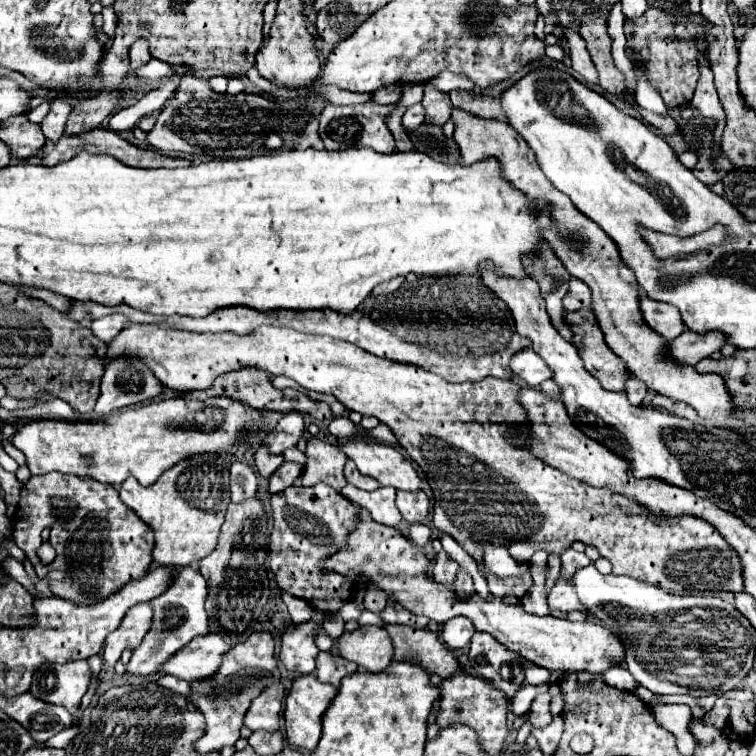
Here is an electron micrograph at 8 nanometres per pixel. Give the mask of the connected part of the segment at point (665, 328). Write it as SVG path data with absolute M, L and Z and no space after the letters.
M644 291L640 295L640 309L644 313L646 323L650 323L650 327L660 335L664 335L666 339L676 339L686 329L684 323L680 321L682 315L676 307L652 301Z

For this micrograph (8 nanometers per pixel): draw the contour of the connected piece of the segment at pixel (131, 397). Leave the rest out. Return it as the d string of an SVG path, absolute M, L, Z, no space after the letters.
M122 357L106 367L94 413L98 417L106 417L112 411L150 401L160 395L160 391L162 383L144 363Z

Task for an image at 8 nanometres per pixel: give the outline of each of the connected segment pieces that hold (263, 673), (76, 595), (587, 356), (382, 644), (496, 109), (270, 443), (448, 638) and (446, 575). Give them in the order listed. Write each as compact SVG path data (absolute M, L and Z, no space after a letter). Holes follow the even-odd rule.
M254 631L250 639L244 643L244 665L242 669L234 669L230 675L216 675L212 679L198 679L190 683L190 695L188 701L194 703L194 707L206 717L206 729L204 735L196 739L194 749L204 753L220 751L222 747L232 747L240 739L240 727L244 713L248 711L250 703L266 689L270 683L276 683L280 679L280 671L274 659L274 639L266 631Z
M58 471L30 477L26 487L22 487L12 537L32 561L40 579L50 571L66 573L62 581L50 583L50 591L56 597L78 605L92 605L114 595L126 583L146 575L152 563L154 535L150 527L146 527L146 523L142 523L142 519L122 503L114 487L98 483L96 479L78 479L76 475L64 475ZM50 499L76 501L74 515L66 519L66 523L54 523ZM46 527L50 527L46 541L56 549L56 559L50 565L42 563L38 557Z
M582 309L576 313L566 313L564 319L572 325L574 331L574 343L578 345L578 353L586 363L586 369L600 381L600 385L608 391L626 391L626 381L632 379L634 375L626 375L626 367L622 363L622 359L604 343L604 333L598 327L598 321L594 317L594 313L590 309Z
M360 625L356 631L344 631L334 643L340 657L370 673L384 671L392 661L392 641L376 625Z
M450 91L448 95L450 95L452 105L458 109L464 109L464 111L474 113L478 117L494 117L494 119L506 121L498 99L494 99L490 95L474 95L474 93L460 95L460 91Z
M286 413L280 419L280 423L276 425L276 429L264 437L262 445L272 455L282 455L284 449L296 447L296 443L300 441L302 433L304 433L304 419L302 419L302 415L300 413Z
M454 617L450 621L444 623L442 629L442 641L450 647L450 649L462 649L464 645L470 643L472 635L474 635L474 625L466 623L466 619L462 617Z
M442 549L438 555L429 559L429 570L436 583L452 585L452 583L454 583L454 579L456 579L458 563L456 563L456 561L452 561L452 559L446 555L446 551Z

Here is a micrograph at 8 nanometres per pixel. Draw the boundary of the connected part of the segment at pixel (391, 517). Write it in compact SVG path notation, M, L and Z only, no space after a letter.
M346 485L340 493L346 499L350 499L352 503L366 507L372 513L372 519L382 523L382 525L396 527L402 521L402 515L394 503L394 497L396 497L394 487L380 487L380 489L368 493L368 491L362 491L354 485Z

